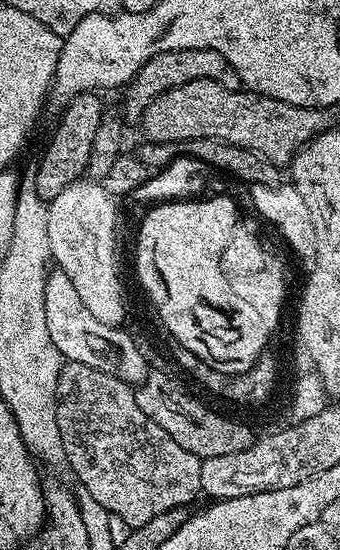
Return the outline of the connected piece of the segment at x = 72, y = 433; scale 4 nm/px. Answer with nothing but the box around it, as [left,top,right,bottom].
[57,362,203,528]

